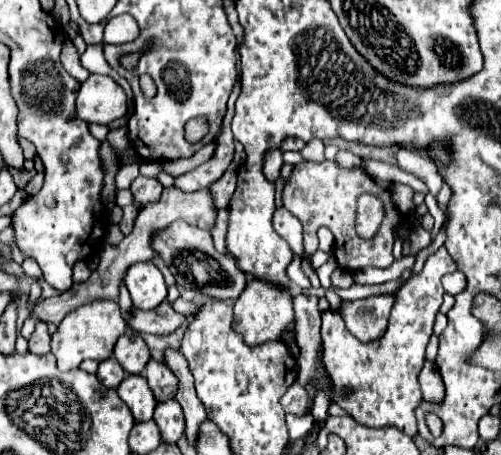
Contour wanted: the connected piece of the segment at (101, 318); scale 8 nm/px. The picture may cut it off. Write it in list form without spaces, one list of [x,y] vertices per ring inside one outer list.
[[[94,300],[90,304],[76,308],[74,312],[66,314],[58,330],[52,334],[52,354],[58,360],[58,368],[66,372],[66,370],[78,368],[80,362],[88,358],[96,362],[108,360],[112,356],[116,340],[126,334],[126,328],[128,328],[128,322],[124,320],[120,306],[112,300]]]

